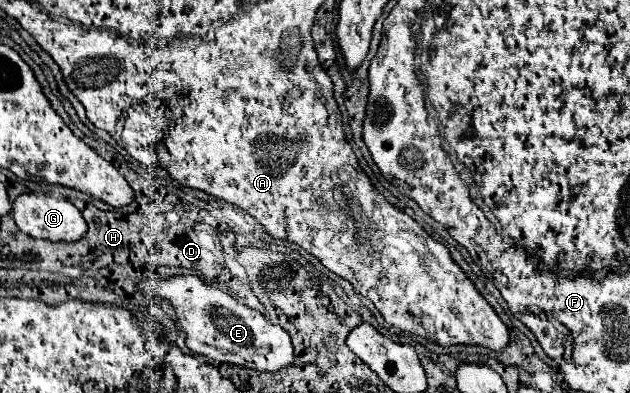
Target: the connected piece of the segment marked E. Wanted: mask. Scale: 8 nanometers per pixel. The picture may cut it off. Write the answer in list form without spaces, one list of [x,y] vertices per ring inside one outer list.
[[[169,276],[157,280],[139,280],[139,292],[149,298],[167,300],[179,318],[189,350],[217,362],[231,362],[259,372],[271,372],[293,362],[289,334],[271,324],[261,312],[251,310],[229,294],[205,284],[199,276]]]

